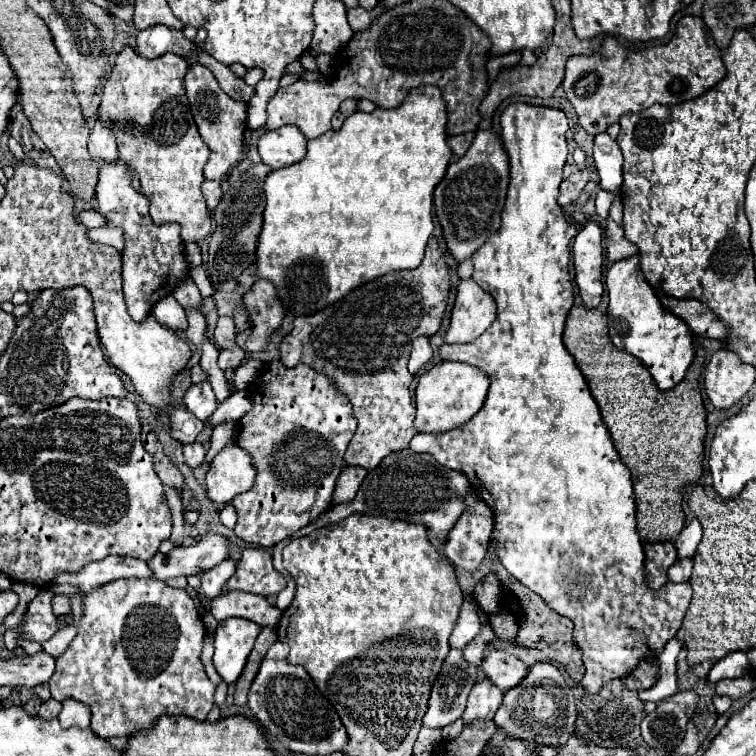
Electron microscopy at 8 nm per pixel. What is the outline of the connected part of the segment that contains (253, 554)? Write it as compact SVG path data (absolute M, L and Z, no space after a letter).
M246 547L240 561L236 563L236 573L226 581L226 591L248 591L258 595L276 595L286 587L286 579L272 565L272 555L260 547Z

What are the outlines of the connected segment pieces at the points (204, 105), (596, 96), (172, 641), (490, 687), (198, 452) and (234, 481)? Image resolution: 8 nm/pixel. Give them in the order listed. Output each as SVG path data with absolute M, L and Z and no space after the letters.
M200 63L190 65L190 69L184 77L184 89L186 89L186 97L190 101L200 137L210 147L210 159L204 167L204 175L206 175L206 179L222 181L230 173L230 169L234 165L238 165L244 157L242 139L244 139L244 131L246 131L246 103L232 101L232 97L228 97L220 89L214 75Z
M686 15L678 21L676 33L672 39L664 45L654 45L654 47L638 47L638 49L628 49L620 45L614 37L606 37L600 45L600 49L588 57L576 55L570 57L566 63L566 79L562 83L568 101L574 105L576 115L580 119L580 125L592 133L604 133L612 123L618 123L618 119L626 111L644 111L654 103L660 105L678 105L682 101L694 99L708 89L712 89L716 83L720 83L726 77L726 67L722 63L722 51L714 45L704 21L694 15Z
M158 579L110 581L92 589L82 599L84 613L78 623L78 635L56 659L56 671L48 681L56 701L76 699L92 711L92 731L104 739L116 735L134 735L150 729L162 715L186 715L204 721L214 707L216 685L206 677L200 653L204 641L204 623L200 621L192 599L182 589L170 589Z
M482 679L478 681L470 695L468 695L468 705L464 711L464 721L474 721L474 717L488 717L494 719L500 703L502 703L502 691L490 681L490 679Z
M198 443L183 446L183 456L190 467L198 467L198 465L202 465L202 461L204 461L204 453L206 453L204 447L198 445Z
M226 445L212 461L206 473L208 497L214 503L230 503L236 495L252 489L256 467L248 451L240 445Z

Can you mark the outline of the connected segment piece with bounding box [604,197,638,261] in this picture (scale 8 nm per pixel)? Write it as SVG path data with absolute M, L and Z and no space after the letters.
M616 197L612 207L610 207L610 215L606 219L606 255L610 261L620 261L624 257L632 257L638 253L638 247L634 243L630 243L624 237L624 229L622 229L622 201Z

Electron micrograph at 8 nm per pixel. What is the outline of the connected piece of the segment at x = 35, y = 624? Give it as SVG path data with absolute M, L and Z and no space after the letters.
M44 589L36 595L36 599L30 601L24 625L16 631L6 631L6 635L4 635L4 645L8 651L16 649L16 637L18 635L32 639L36 643L44 643L58 631L58 619L52 613L52 605L50 605L52 597L54 595Z

